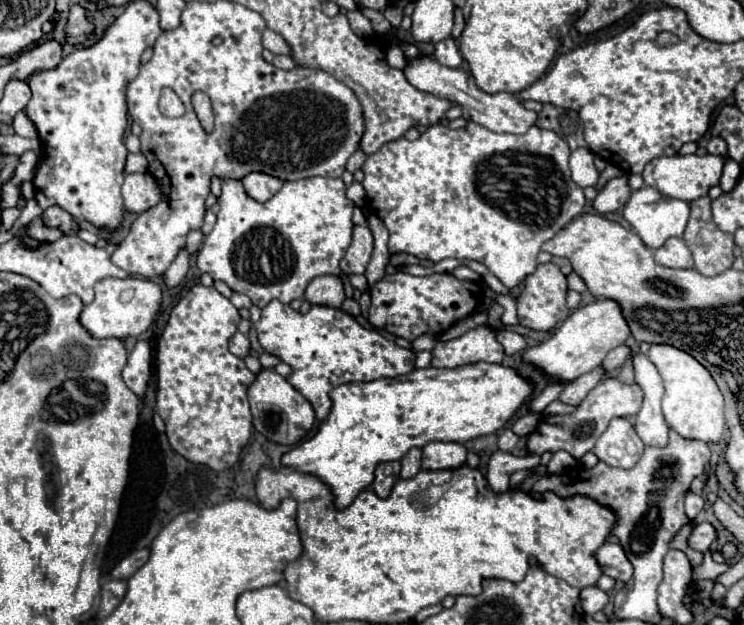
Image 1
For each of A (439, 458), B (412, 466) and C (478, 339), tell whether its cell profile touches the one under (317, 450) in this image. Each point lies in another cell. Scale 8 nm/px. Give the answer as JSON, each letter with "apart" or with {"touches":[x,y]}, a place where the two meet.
{"A":{"touches":[443,440]},"B":{"touches":[407,452]},"C":{"touches":[464,364]}}

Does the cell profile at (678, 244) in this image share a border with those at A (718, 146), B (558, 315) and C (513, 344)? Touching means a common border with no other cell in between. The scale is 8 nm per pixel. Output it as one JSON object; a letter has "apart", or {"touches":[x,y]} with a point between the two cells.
{"A":"apart","B":"apart","C":"apart"}

